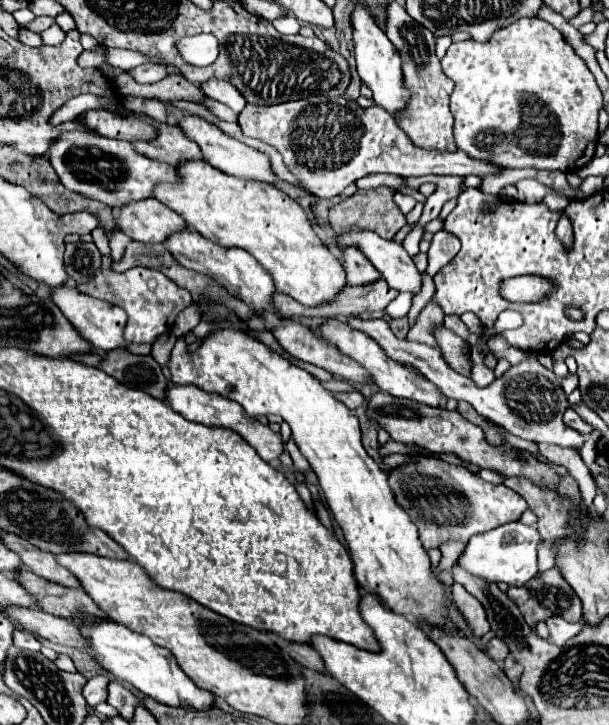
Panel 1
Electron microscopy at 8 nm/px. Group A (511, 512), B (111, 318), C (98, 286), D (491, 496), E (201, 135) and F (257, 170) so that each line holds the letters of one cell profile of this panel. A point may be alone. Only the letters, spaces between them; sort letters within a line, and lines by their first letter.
A D
B
C
E F

